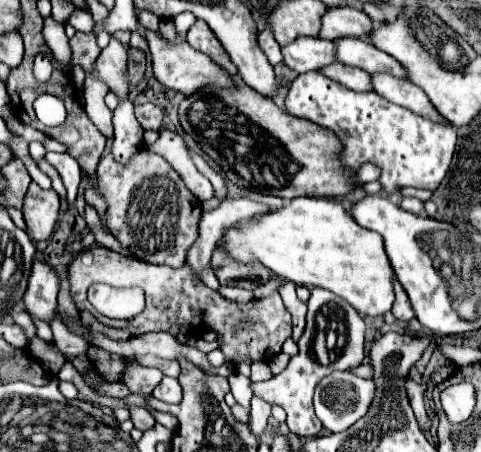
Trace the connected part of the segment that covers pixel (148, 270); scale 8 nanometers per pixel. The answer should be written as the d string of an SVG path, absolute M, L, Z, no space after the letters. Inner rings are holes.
M96 246L80 252L68 264L68 280L70 280L70 296L78 310L90 310L102 324L128 328L134 336L144 332L169 332L174 337L181 327L192 330L214 330L220 334L220 348L226 354L228 364L236 364L236 356L242 356L246 362L268 360L280 352L286 338L292 336L292 320L280 298L280 294L272 294L268 298L250 300L248 304L236 304L222 297L219 292L204 286L204 282L192 282L192 268L184 264L182 268L170 266L154 266L136 258L126 258L114 250L104 246ZM104 282L110 286L142 286L146 294L146 308L132 320L110 320L98 316L94 306L86 298L88 284Z

